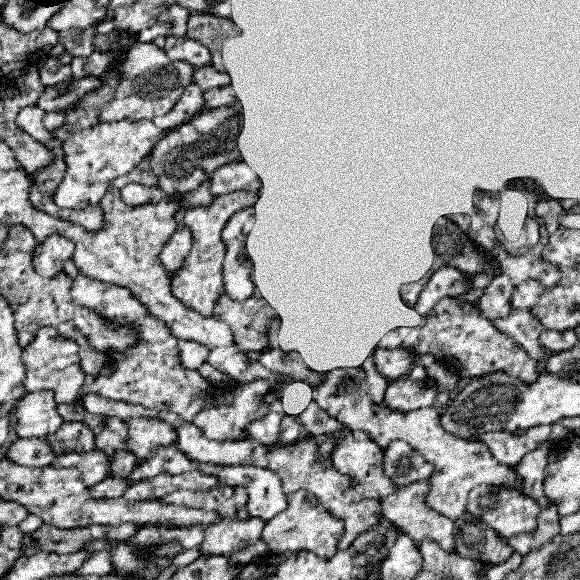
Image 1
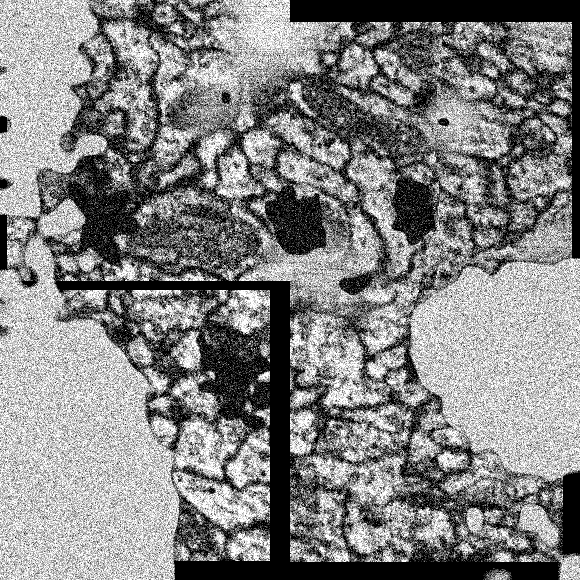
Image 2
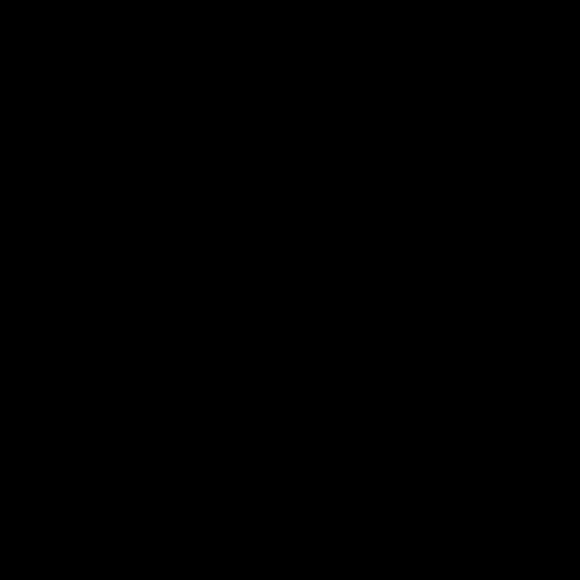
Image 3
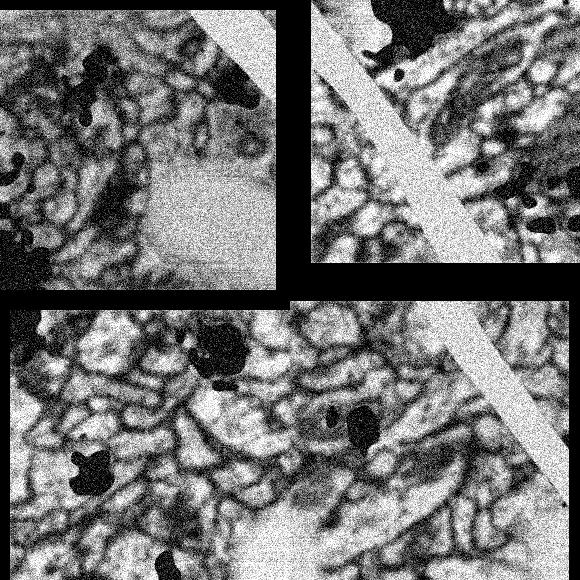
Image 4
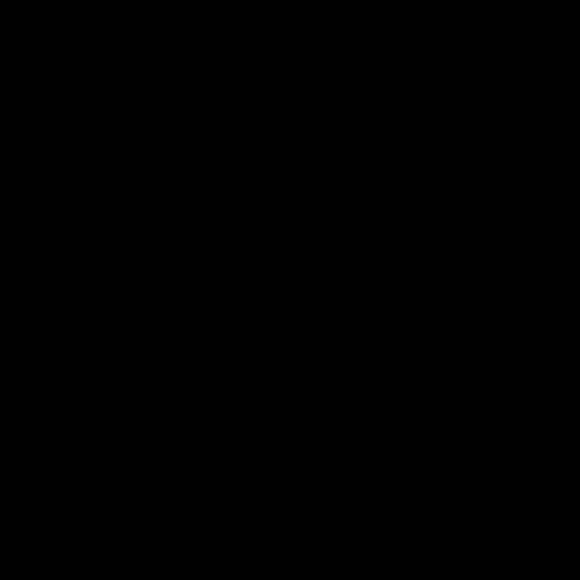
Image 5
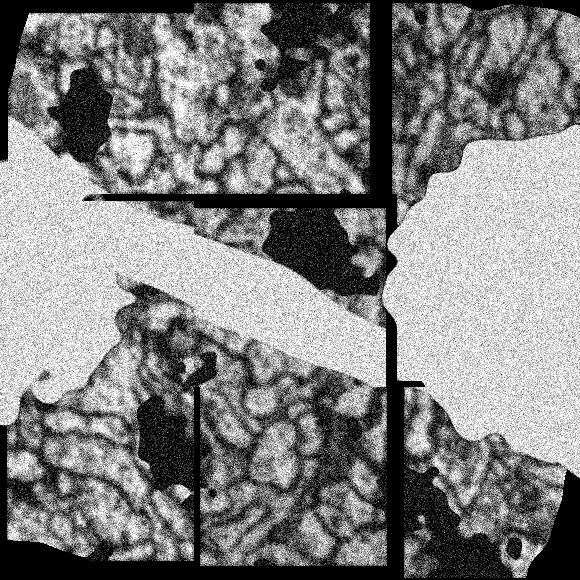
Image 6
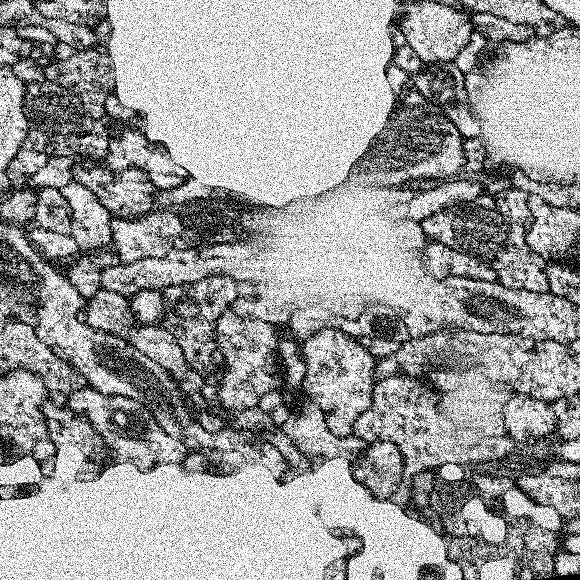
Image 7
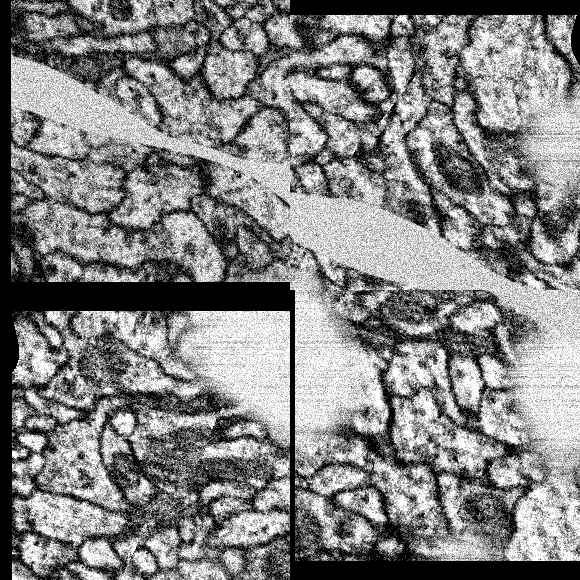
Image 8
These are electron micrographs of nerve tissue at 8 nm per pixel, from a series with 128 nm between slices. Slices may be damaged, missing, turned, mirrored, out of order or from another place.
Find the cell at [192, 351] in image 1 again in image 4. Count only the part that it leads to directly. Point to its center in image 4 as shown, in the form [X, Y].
[166, 360]

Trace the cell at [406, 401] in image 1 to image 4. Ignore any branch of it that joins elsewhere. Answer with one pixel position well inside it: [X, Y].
[384, 465]

